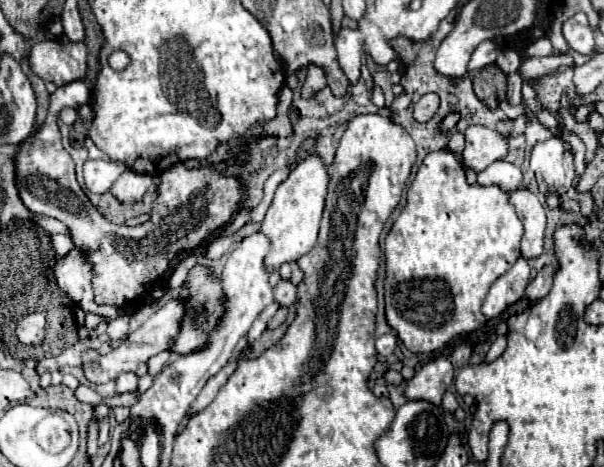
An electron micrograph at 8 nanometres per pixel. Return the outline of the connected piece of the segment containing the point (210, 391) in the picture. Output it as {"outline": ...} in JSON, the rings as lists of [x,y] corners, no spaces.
{"outline":[[[229,363],[229,365],[225,365],[225,369],[221,369],[221,373],[213,375],[213,377],[205,383],[205,387],[203,387],[203,389],[201,389],[201,393],[197,395],[197,399],[191,403],[189,415],[199,413],[201,409],[205,409],[205,407],[213,401],[213,397],[217,395],[217,391],[225,385],[225,381],[233,375],[233,371],[235,371],[235,369],[237,369],[237,363]]]}

